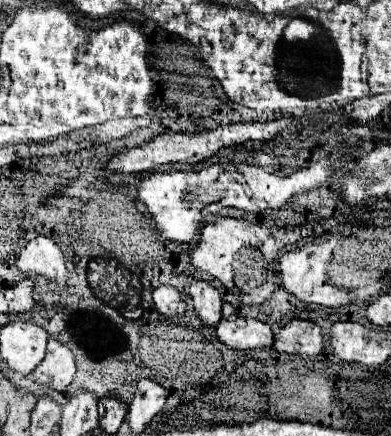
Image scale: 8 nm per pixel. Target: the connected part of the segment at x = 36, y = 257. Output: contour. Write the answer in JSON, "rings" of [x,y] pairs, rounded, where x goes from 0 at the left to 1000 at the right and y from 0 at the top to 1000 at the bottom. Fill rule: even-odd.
{"rings":[[[97,539],[51,576],[41,589],[41,617],[66,631],[102,631],[123,644],[148,644],[169,626],[164,585],[123,539]]]}

